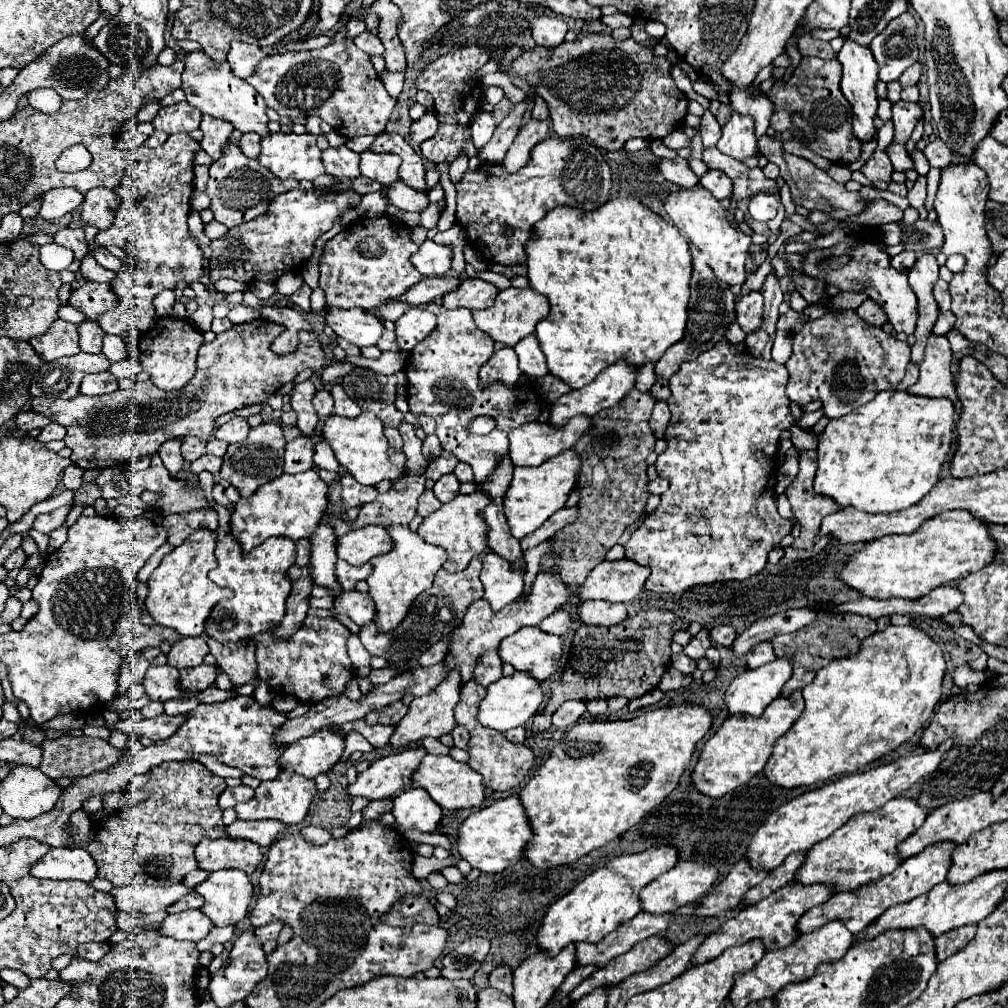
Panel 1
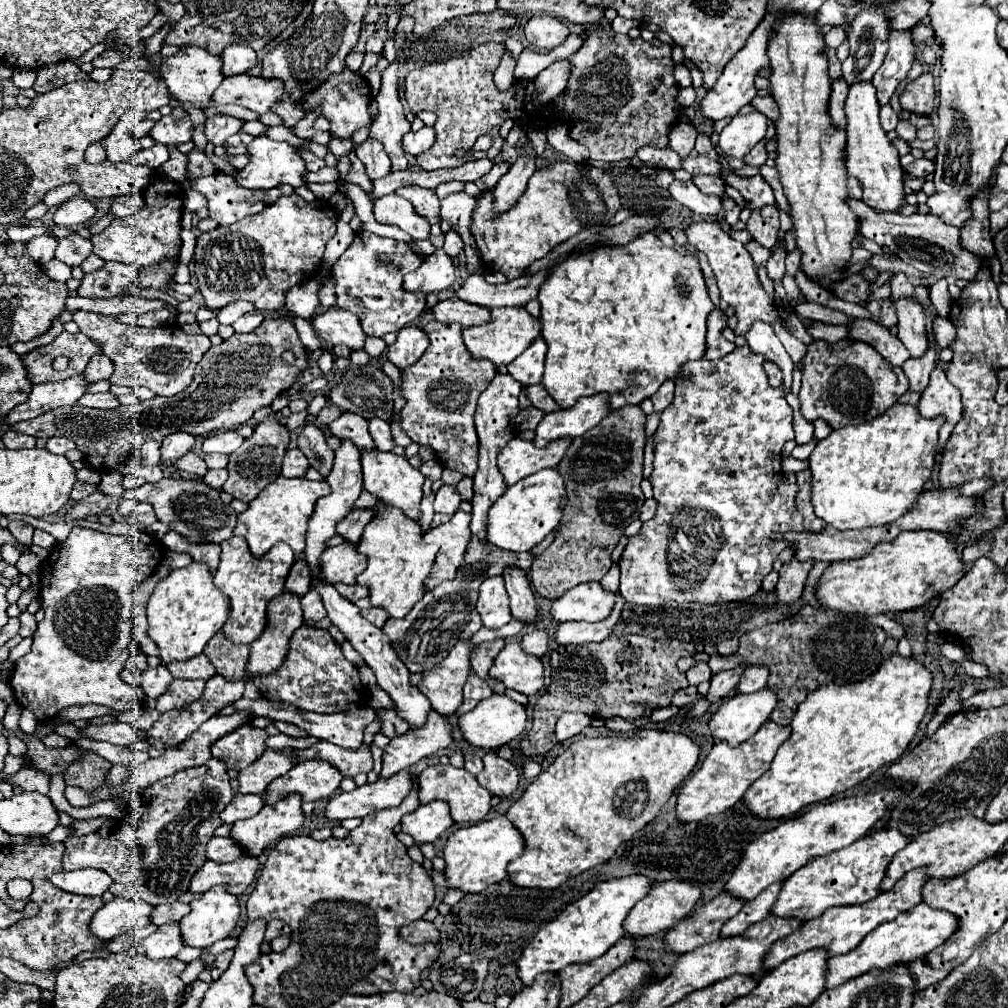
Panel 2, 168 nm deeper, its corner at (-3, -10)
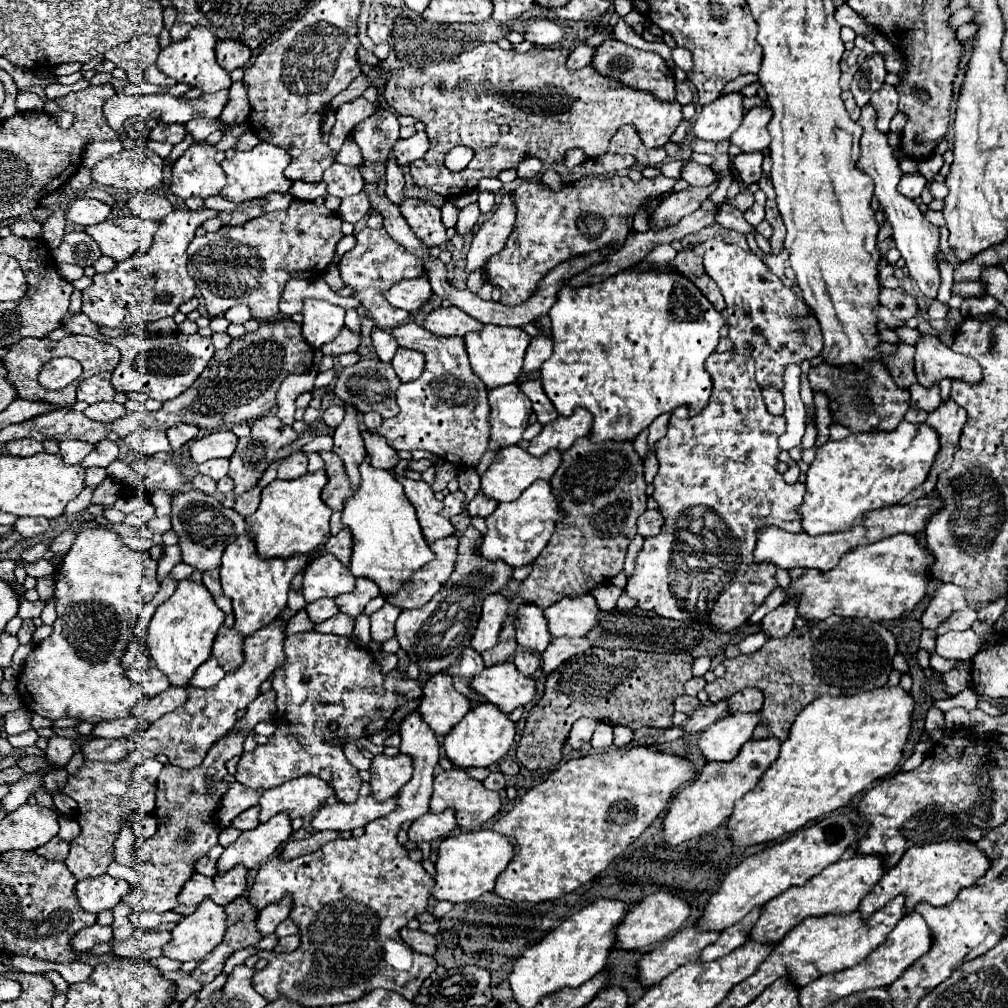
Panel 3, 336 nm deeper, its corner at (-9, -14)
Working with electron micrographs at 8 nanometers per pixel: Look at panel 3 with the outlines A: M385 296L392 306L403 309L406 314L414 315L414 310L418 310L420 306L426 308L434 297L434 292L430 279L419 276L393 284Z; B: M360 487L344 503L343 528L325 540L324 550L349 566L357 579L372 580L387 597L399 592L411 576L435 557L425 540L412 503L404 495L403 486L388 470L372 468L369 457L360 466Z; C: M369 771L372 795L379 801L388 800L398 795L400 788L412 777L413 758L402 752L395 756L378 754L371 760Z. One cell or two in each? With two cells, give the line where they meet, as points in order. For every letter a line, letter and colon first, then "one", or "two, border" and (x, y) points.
A: one
B: two, border (343, 526), (345, 525), (349, 529), (353, 538), (349, 565)
C: one

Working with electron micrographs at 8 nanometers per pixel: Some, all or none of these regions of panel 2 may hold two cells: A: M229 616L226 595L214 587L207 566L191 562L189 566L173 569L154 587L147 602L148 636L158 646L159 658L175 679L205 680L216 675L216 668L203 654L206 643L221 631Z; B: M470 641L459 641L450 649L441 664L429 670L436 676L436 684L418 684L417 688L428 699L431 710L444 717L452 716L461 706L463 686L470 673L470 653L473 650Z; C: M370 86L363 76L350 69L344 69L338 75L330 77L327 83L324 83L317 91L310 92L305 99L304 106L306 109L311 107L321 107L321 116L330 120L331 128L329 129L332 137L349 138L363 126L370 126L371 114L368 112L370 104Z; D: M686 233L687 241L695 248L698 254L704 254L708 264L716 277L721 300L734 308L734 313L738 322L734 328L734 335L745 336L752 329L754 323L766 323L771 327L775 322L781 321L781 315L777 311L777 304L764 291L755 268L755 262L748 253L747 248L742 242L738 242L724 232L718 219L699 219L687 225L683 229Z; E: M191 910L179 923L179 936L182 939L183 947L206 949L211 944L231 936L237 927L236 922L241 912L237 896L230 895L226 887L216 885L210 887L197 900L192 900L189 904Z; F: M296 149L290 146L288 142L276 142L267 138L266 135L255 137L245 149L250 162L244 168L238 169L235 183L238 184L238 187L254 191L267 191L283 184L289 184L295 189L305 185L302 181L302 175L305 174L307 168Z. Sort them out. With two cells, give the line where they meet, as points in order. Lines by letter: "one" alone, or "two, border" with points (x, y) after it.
A: two, border (202, 654), (194, 655), (185, 660), (170, 662), (166, 665)
B: one
C: one
D: one
E: one
F: one

